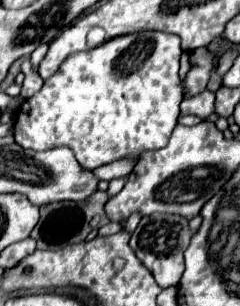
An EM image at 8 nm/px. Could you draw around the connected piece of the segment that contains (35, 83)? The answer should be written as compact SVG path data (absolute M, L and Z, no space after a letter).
M28 58L21 66L21 72L24 73L25 78L22 84L20 95L24 99L28 99L35 95L44 84L44 80L32 70L30 59Z

